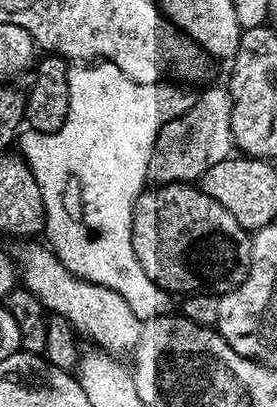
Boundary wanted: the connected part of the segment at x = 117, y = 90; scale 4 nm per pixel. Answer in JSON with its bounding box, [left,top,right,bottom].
[18,62,193,320]

